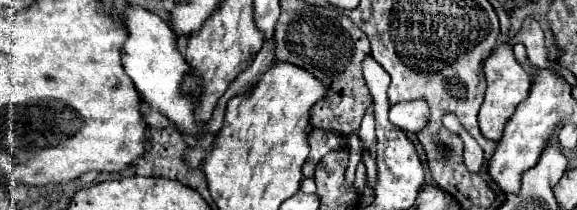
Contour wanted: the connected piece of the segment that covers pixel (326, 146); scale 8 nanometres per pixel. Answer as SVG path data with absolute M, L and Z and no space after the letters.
M312 130L308 136L308 144L310 144L310 154L308 160L302 168L304 176L314 176L314 168L320 162L320 158L324 158L324 152L332 152L332 150L342 150L344 148L344 138L334 134L334 132L322 132L322 130Z

